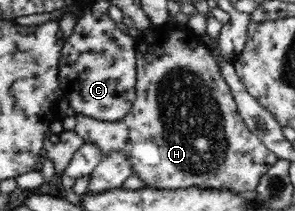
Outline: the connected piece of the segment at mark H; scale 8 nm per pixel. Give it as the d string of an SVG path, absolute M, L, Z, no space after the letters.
M168 20L164 24L152 25L148 36L137 35L137 97L130 112L126 114L122 120L114 122L96 120L76 113L74 114L76 126L73 131L82 138L84 143L96 145L96 147L100 149L102 158L108 156L110 153L122 153L126 155L126 157L130 159L130 165L132 165L132 174L137 174L137 176L144 181L144 184L146 184L145 187L150 189L177 190L196 186L217 190L230 190L242 194L254 194L256 190L258 190L260 182L262 182L262 177L265 177L269 168L279 158L274 152L263 145L262 140L260 140L258 136L254 135L254 133L246 127L246 123L244 123L244 120L238 113L236 101L230 92L230 87L228 87L228 84L220 75L220 69L216 61L214 61L214 58L210 55L210 51L206 49L204 42L202 42L202 40L198 38L198 35L186 25L187 23L170 22L170 20Z

